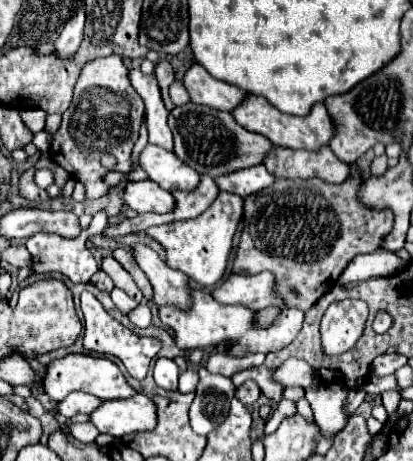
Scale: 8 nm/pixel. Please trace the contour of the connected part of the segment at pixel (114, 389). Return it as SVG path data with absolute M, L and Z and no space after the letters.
M66 354L62 358L52 360L46 366L46 372L40 380L42 390L54 400L62 400L64 396L68 396L72 390L82 390L86 394L98 396L102 400L114 400L114 398L128 398L134 396L136 390L132 390L126 382L126 378L122 376L120 368L108 360L108 358L100 358L100 356L90 356L90 354Z

